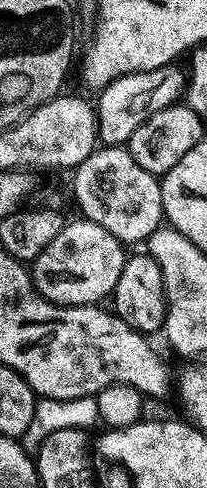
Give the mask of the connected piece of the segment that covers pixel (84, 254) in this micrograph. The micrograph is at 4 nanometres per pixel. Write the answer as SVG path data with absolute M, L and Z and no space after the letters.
M86 219L76 220L65 223L60 236L56 236L30 266L38 294L62 306L95 305L103 301L105 294L106 297L113 295L128 257L123 243L116 240L112 232L104 232L100 224L92 224Z

